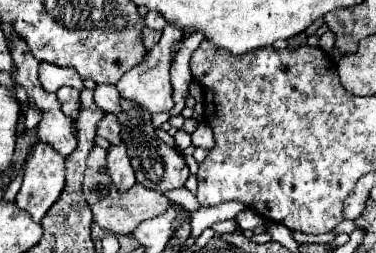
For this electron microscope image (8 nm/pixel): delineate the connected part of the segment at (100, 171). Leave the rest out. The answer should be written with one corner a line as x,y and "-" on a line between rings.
94,146
88,156
88,168
86,168
86,176
84,176
84,196
92,208
94,222
100,228
116,232
116,234
132,234
140,222
150,220
158,214
164,214
170,206
170,200
162,192
144,188
138,182
130,190
118,192
118,188
112,184
108,170
106,170
106,150
102,150
98,146

